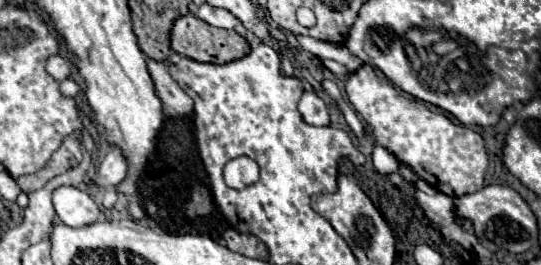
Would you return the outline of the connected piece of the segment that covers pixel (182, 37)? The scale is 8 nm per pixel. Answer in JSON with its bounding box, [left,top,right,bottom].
[171,17,249,63]

